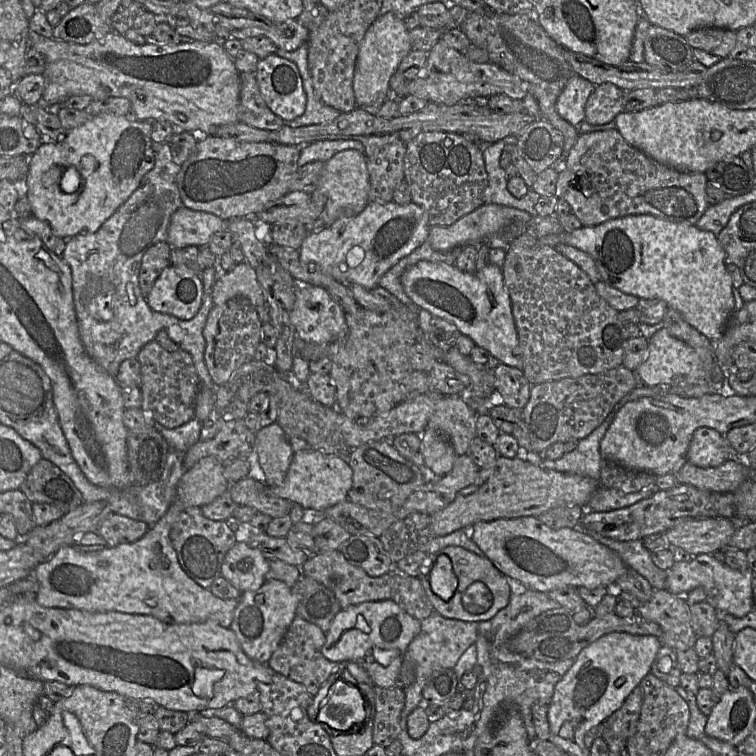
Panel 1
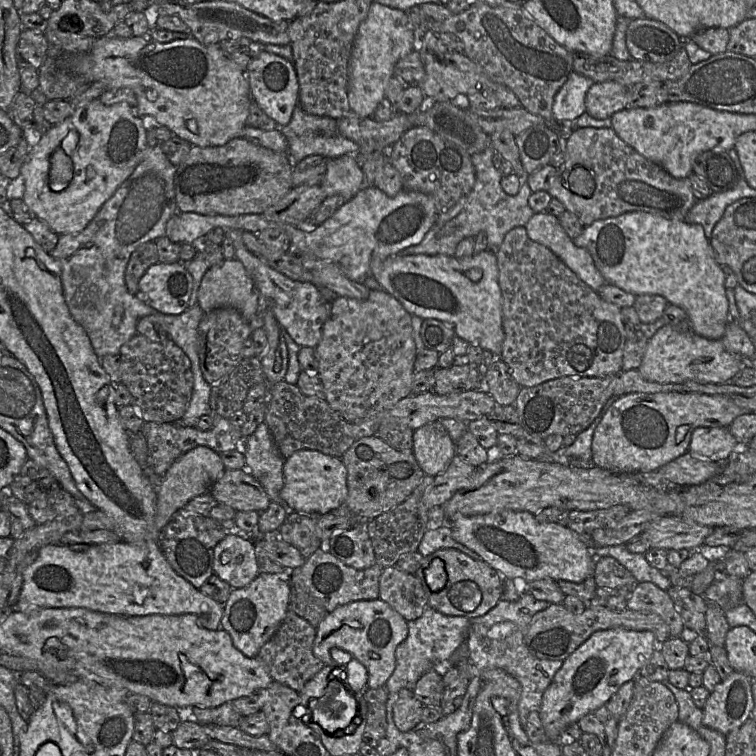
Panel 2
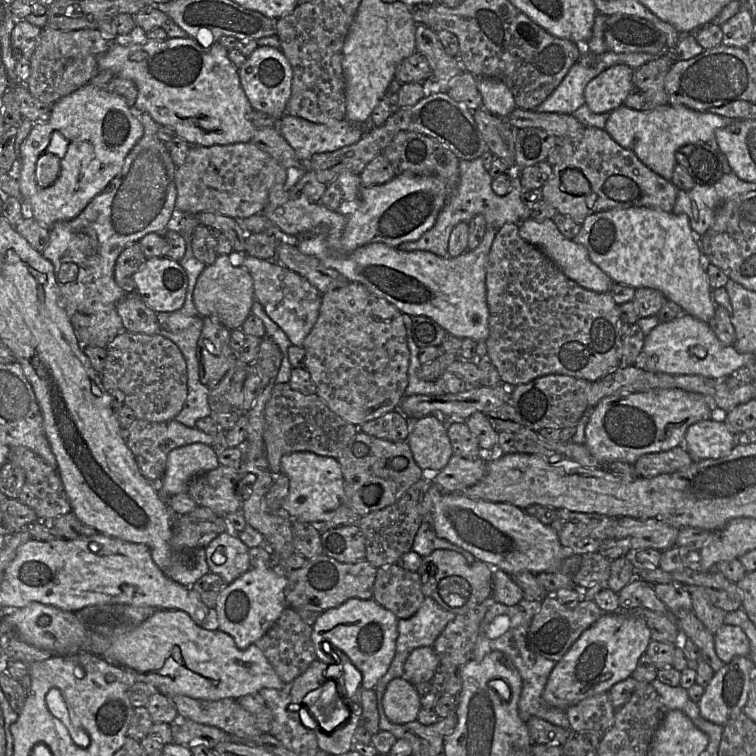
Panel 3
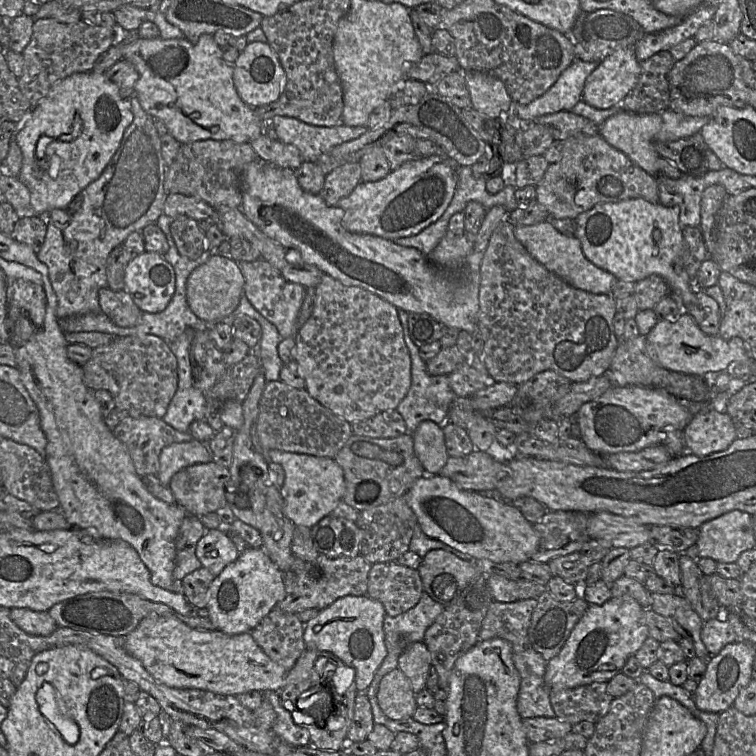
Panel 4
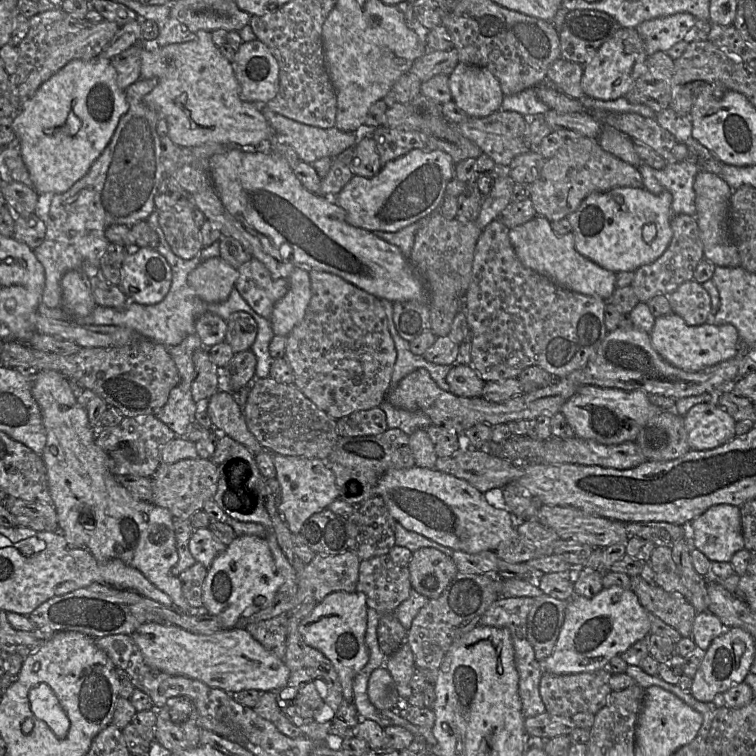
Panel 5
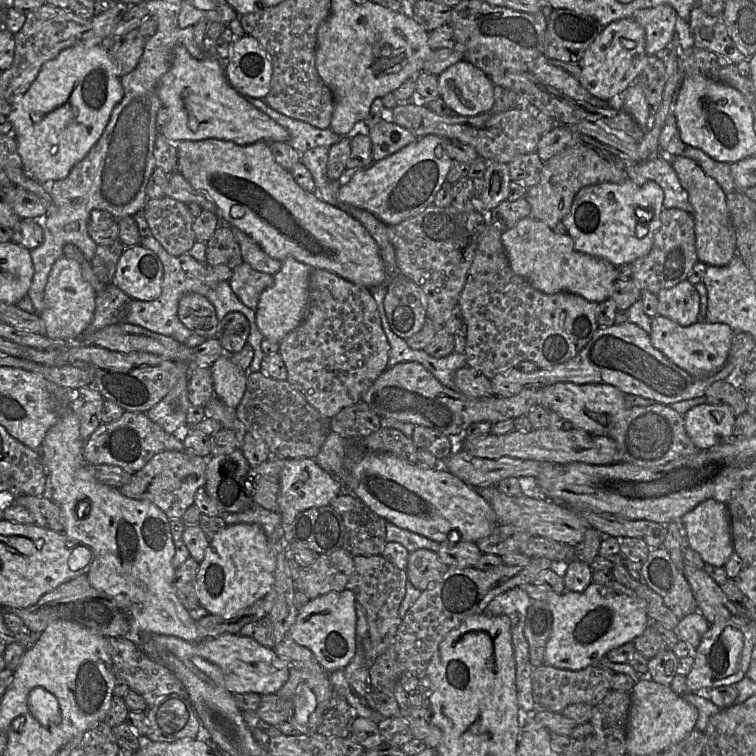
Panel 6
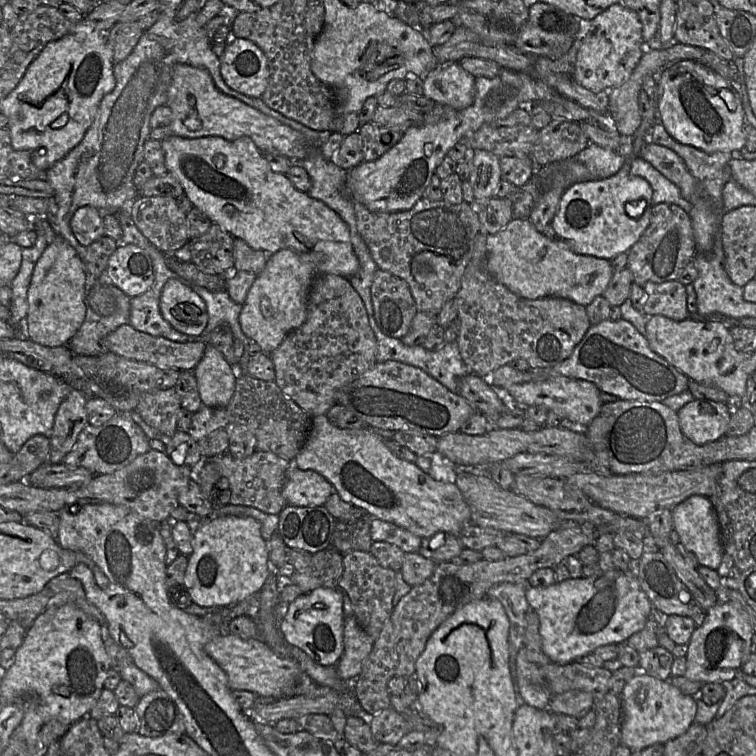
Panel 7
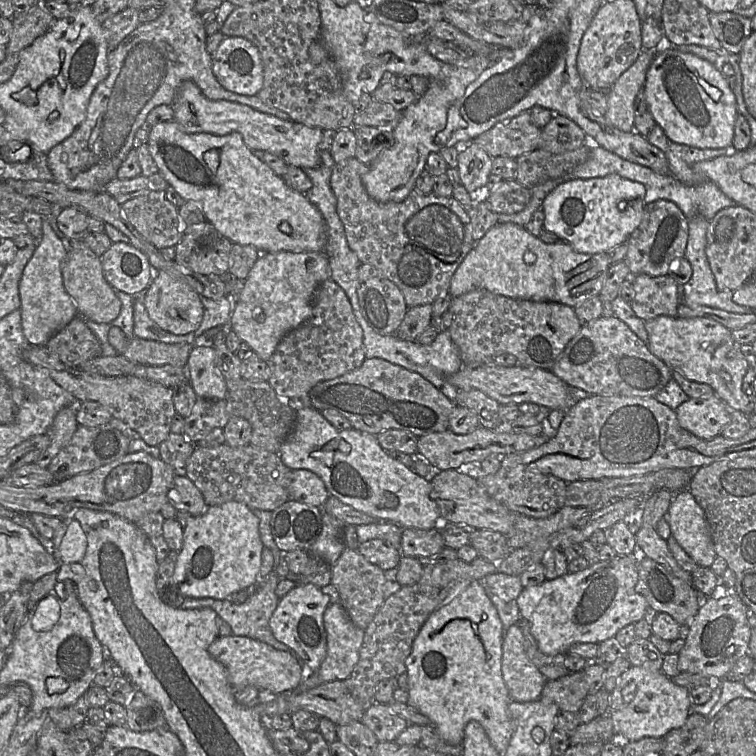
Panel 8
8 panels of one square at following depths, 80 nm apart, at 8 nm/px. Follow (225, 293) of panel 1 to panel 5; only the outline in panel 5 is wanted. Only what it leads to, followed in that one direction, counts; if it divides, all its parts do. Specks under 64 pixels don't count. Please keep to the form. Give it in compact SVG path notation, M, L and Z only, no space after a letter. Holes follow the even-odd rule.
M221 257L202 262L188 276L188 285L205 302L227 300L239 277L239 271Z

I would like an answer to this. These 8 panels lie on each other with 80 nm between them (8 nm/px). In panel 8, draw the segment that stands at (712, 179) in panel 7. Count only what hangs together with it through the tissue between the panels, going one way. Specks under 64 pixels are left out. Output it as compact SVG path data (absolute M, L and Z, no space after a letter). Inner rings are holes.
M655 124L647 139L666 155L670 174L688 185L702 184L707 181L703 175L694 171L696 163L719 156L732 155L737 151L732 146L721 149L700 149L674 142L658 124Z

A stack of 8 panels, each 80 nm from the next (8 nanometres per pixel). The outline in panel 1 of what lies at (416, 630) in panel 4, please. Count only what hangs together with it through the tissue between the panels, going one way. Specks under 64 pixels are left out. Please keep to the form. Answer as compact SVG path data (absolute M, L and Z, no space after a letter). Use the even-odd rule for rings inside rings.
M433 612L429 617L421 621L421 630L418 635L411 641L407 647L403 660L405 665L412 665L415 669L415 679L414 681L404 687L406 700L405 707L403 709L403 715L409 715L415 708L423 705L422 691L425 684L430 679L433 672L442 669L454 669L459 658L462 654L471 646L474 645L477 638L477 622L462 621L456 619L445 618L437 612Z

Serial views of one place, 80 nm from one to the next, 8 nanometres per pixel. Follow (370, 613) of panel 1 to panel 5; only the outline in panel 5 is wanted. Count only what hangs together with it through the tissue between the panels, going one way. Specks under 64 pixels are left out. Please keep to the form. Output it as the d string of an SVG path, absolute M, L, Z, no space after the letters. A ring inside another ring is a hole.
M333 592L317 603L310 615L299 624L305 643L322 652L335 668L344 701L353 702L353 681L369 659L365 643L367 630L367 599L363 592Z

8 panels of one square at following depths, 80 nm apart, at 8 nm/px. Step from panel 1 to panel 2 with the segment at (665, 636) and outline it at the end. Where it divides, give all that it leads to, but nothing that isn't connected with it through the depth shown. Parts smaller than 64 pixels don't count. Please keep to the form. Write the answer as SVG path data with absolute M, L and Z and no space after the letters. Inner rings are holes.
M638 582L626 600L627 609L652 612L660 616L668 625L671 637L681 638L685 625L674 603L665 590L650 582Z

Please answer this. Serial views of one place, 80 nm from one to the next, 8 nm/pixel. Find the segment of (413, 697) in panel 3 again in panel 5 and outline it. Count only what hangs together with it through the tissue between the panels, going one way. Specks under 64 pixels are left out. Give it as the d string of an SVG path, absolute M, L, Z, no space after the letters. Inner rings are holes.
M384 667L371 674L368 696L370 702L379 710L396 710L403 703L397 695L392 675Z

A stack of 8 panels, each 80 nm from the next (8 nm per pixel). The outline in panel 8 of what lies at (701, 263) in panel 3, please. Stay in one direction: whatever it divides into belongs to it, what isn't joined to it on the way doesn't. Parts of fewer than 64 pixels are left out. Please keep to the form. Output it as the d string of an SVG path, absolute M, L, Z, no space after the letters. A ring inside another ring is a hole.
M617 174L567 180L553 189L542 203L545 215L543 229L555 233L579 253L607 253L626 242L639 226L646 205L643 202L645 193L642 183Z

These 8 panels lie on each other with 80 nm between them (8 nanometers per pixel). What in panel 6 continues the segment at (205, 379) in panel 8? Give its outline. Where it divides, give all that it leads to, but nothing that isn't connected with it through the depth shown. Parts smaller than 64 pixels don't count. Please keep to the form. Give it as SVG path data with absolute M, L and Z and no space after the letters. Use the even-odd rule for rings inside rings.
M222 355L210 366L214 396L227 406L236 408L241 402L247 381L247 372L236 367L228 355Z

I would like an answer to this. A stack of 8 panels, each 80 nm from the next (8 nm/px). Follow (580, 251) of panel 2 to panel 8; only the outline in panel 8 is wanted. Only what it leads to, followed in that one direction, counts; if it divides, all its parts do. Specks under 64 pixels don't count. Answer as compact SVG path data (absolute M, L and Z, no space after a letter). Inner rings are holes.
M498 223L475 242L473 248L455 271L448 293L454 298L473 290L484 289L513 299L557 302L575 308L585 300L599 295L610 265L607 253L579 253L565 241L547 244L539 237L530 234L524 226Z

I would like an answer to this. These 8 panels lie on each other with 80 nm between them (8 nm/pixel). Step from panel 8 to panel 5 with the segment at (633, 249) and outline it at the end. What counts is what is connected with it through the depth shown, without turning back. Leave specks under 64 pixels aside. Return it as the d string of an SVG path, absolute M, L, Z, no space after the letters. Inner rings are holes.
M677 214L672 216L670 225L673 236L665 252L654 262L643 265L634 271L632 287L639 302L647 303L655 296L667 295L684 282L693 280L697 265L704 259L696 219L686 214Z

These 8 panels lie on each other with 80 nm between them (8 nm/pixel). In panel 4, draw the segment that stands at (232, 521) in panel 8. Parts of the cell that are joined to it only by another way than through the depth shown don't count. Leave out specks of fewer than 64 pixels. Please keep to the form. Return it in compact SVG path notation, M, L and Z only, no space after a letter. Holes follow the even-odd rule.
M248 547L238 559L215 577L210 587L209 618L213 626L229 635L251 632L285 597L283 573L262 547Z

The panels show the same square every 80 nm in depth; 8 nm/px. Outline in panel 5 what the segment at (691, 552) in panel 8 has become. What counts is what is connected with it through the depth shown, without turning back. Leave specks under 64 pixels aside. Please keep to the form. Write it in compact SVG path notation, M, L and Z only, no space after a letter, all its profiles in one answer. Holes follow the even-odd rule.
M712 506L692 520L688 529L695 549L711 562L730 562L737 551L745 549L740 508L737 506Z

